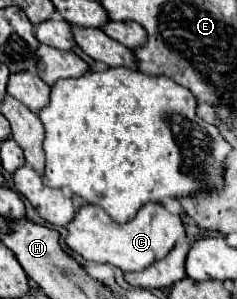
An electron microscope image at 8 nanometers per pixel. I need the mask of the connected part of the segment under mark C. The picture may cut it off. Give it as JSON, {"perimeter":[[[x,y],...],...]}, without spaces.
{"perimeter":[[[93,204],[81,206],[75,218],[67,224],[67,246],[81,254],[85,260],[103,262],[121,268],[123,272],[135,272],[149,268],[149,264],[163,260],[171,252],[177,240],[185,238],[185,224],[179,216],[169,214],[161,204],[145,204],[137,216],[125,224],[113,222],[101,208]]]}

